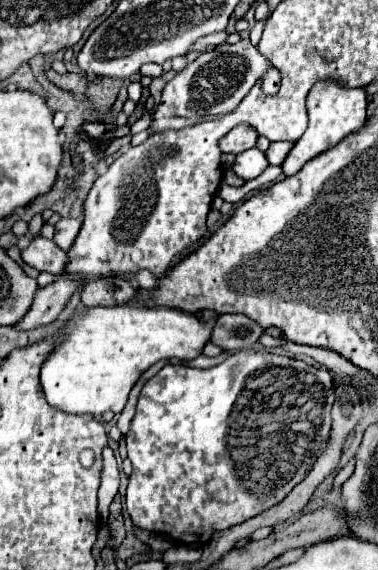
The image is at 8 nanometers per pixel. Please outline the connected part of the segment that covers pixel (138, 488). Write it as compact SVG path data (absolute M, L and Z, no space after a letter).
M240 350L228 356L222 364L216 364L208 370L202 368L190 368L184 364L166 364L154 378L150 378L138 398L136 404L136 414L130 422L130 430L126 434L126 448L128 448L128 458L132 462L132 474L126 490L126 508L132 518L132 524L140 530L156 532L156 534L168 534L170 538L186 544L206 544L214 532L226 530L234 524L240 524L244 520L254 518L256 514L276 506L282 502L292 488L306 478L310 468L314 466L314 460L320 456L320 450L324 448L328 434L330 434L330 408L334 404L334 386L332 386L332 376L326 368L316 368L310 366L302 360L294 360L288 356L276 356L268 354L268 368L264 364L254 364L248 362L252 358L252 350Z

